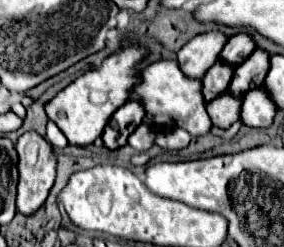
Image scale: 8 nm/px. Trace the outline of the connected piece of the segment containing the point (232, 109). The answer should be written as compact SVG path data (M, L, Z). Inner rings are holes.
M231 92L219 94L215 100L211 100L207 104L211 122L215 126L219 126L219 128L229 128L233 122L239 120L239 116L241 116L241 104L243 104L243 100L237 98L237 96L233 96Z

